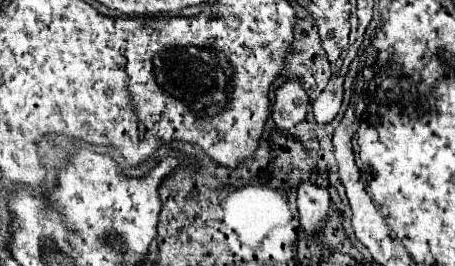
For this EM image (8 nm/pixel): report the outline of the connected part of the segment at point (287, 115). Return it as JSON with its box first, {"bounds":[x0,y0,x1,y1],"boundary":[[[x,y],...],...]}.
{"bounds":[273,76,309,130],"boundary":[[[293,76],[275,90],[275,102],[273,102],[275,124],[281,130],[289,130],[291,122],[297,124],[297,120],[305,120],[307,104],[309,104],[309,96],[303,90],[301,80]]]}

